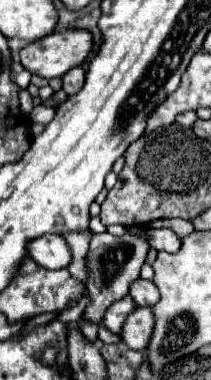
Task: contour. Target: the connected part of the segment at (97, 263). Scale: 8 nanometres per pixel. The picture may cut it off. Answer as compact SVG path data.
M108 232L92 236L86 256L86 268L90 272L88 278L90 302L82 312L84 320L92 324L100 324L108 306L114 304L116 300L122 300L128 294L128 286L136 280L136 276L140 276L140 268L146 262L146 252L148 252L148 242L140 236L130 236L130 234L112 236Z

